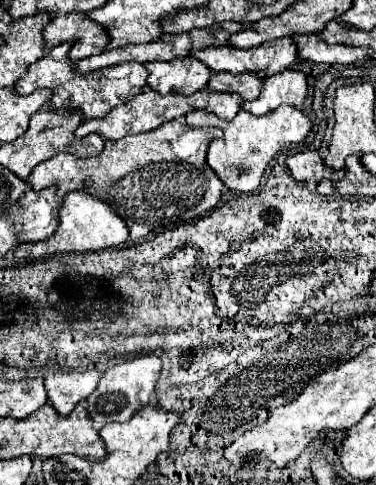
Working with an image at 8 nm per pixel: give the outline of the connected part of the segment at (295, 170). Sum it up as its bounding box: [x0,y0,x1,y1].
[286,151,346,181]

